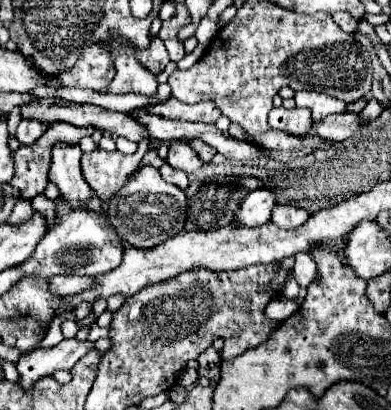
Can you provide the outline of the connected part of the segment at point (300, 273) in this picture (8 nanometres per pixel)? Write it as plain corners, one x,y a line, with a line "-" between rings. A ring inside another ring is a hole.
299,253
295,255
295,267
293,267
293,273
295,273
295,279
301,287
307,287
311,285
315,273
317,273
317,265
315,261
311,259
309,253

